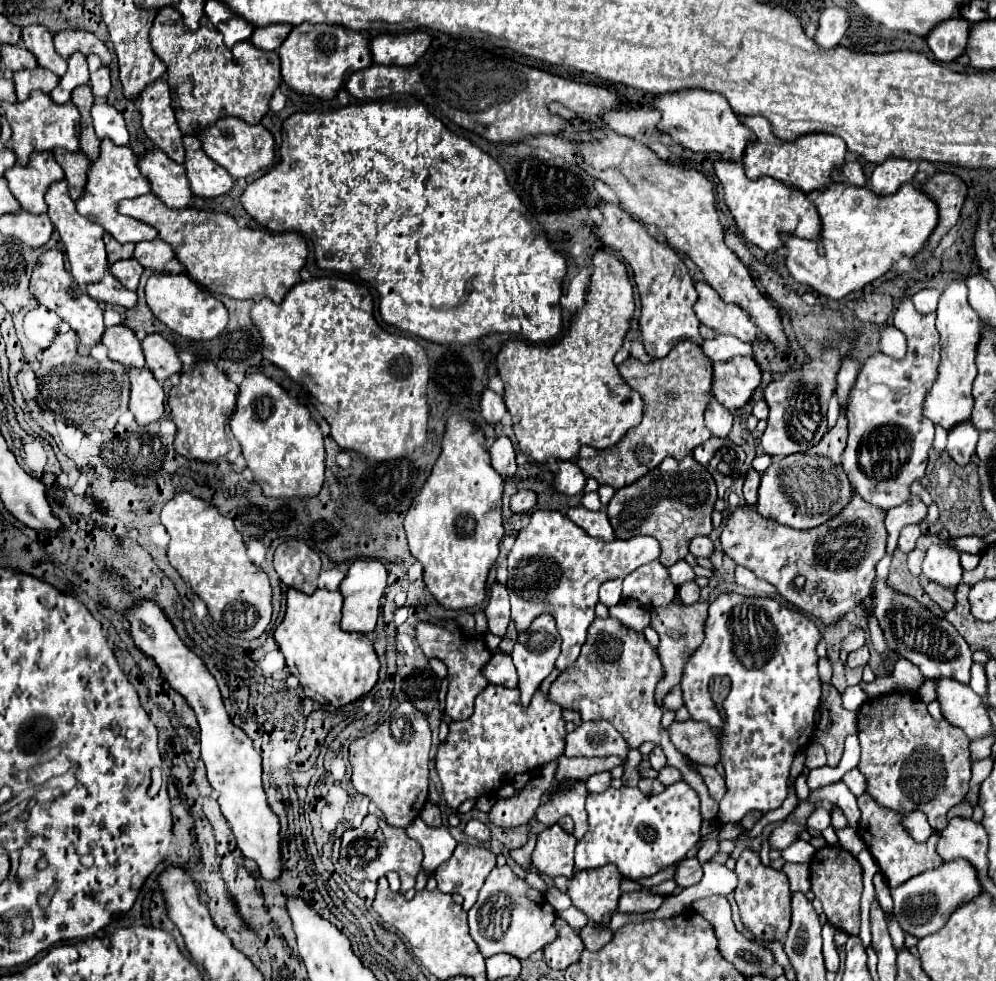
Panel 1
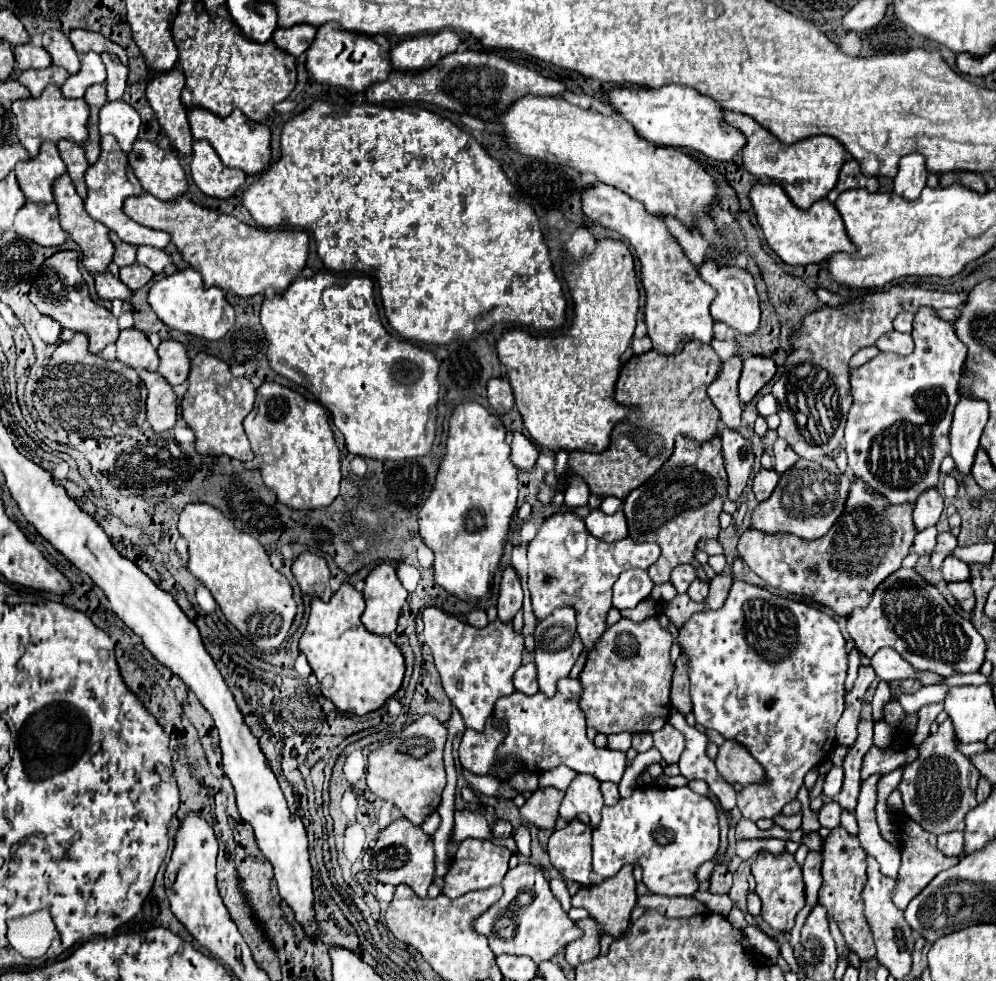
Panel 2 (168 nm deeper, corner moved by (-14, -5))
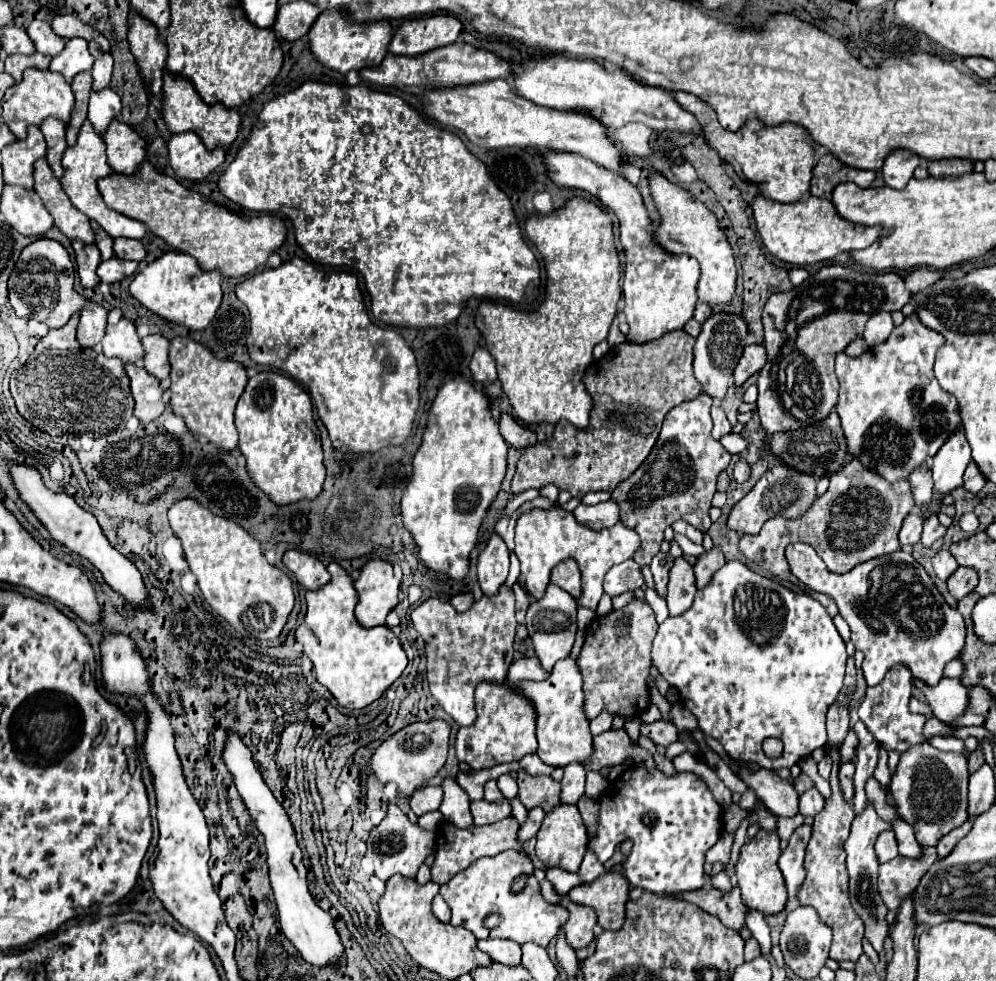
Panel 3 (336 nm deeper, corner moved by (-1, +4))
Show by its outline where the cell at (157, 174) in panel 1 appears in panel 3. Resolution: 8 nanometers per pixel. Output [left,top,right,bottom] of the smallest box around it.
[103,119,145,175]

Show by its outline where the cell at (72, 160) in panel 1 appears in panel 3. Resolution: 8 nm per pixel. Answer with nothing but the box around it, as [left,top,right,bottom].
[39,119,67,177]

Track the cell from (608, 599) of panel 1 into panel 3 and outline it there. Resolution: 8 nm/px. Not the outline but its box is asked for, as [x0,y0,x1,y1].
[603,559,643,597]

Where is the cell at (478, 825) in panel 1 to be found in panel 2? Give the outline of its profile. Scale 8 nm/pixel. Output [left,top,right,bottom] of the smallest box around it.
[492,820,512,838]

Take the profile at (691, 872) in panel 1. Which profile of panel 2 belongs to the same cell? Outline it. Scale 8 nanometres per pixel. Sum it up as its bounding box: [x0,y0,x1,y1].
[710,864,732,894]

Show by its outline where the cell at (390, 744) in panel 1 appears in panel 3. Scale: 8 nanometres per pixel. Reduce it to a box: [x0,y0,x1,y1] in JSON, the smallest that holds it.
[371,719,451,795]

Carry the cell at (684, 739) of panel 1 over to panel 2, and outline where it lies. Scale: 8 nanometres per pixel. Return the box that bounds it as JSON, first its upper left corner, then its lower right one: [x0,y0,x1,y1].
[716,740,762,784]

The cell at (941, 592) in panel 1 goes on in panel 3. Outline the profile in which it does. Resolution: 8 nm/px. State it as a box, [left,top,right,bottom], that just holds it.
[947,567,979,599]

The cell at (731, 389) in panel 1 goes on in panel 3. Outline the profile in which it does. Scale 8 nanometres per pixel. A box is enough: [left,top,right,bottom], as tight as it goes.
[735,343,767,385]

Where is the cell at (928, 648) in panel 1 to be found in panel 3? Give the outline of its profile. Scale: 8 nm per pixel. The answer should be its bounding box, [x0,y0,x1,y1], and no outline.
[787,543,965,685]

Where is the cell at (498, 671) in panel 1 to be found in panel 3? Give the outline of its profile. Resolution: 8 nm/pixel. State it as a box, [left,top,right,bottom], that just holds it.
[507,657,549,685]

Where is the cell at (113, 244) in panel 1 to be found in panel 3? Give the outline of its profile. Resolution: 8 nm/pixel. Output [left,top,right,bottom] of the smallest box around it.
[93,229,113,259]

